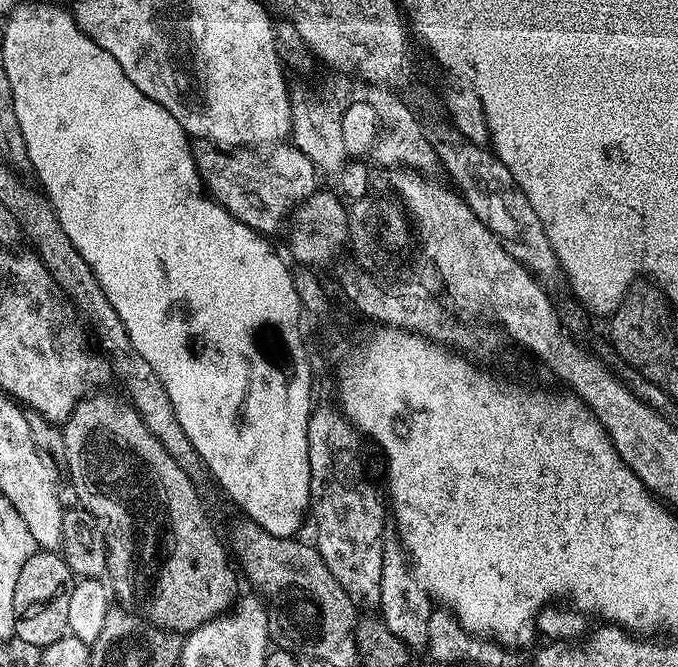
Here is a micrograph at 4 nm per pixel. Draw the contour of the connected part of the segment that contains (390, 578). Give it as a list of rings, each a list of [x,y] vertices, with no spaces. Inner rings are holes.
[[[385,539],[382,554],[382,594],[378,615],[390,630],[390,634],[394,634],[394,638],[403,640],[410,650],[427,649],[430,638],[430,614],[433,610],[433,597],[424,591],[420,579],[412,571],[411,563],[399,539]]]

